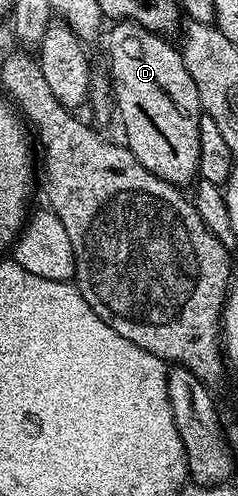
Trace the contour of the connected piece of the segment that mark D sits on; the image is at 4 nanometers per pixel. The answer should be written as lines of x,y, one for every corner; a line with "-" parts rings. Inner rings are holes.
121,20
110,25
107,52
111,55
110,79
113,81
117,116
123,119
123,132
127,135
125,147
131,151
157,178
176,186
190,185
199,170
199,118
201,109
197,86
183,61
182,51
175,48
156,32
145,30
132,20

